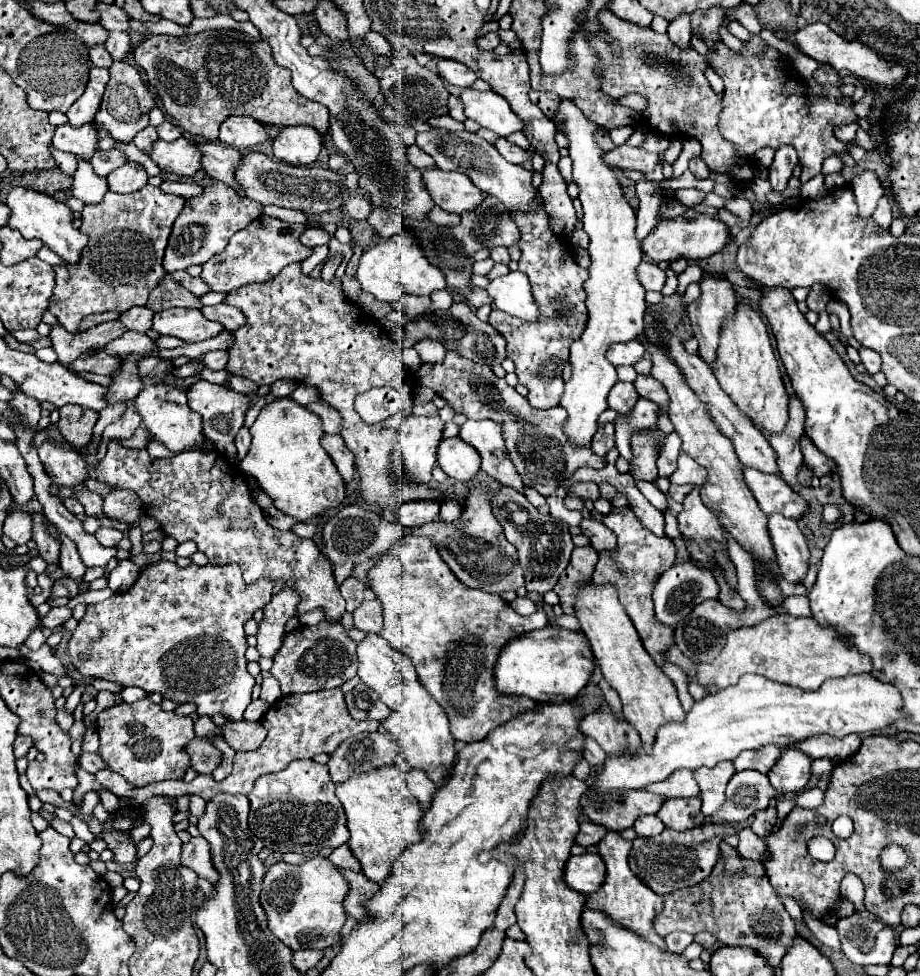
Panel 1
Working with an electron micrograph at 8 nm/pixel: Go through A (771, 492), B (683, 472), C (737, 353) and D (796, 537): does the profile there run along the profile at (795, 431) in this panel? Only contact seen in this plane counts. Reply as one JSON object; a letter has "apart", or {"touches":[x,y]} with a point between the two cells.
{"A":{"touches":[785,481]},"B":"apart","C":{"touches":[786,420]},"D":"apart"}

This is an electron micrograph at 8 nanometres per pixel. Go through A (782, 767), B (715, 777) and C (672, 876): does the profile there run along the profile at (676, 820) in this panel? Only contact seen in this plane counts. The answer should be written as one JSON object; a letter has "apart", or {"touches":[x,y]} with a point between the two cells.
{"A":"apart","B":{"touches":[701,807]},"C":{"touches":[683,829]}}

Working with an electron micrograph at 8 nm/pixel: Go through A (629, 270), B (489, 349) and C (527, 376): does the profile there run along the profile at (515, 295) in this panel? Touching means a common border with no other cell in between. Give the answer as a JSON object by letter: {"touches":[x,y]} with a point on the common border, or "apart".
{"A":"apart","B":"apart","C":{"touches":[533,298]}}

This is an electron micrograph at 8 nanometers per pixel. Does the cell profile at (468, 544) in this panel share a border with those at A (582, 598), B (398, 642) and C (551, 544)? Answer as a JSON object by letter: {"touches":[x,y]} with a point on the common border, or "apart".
{"A":"apart","B":{"touches":[448,565]},"C":{"touches":[510,543]}}

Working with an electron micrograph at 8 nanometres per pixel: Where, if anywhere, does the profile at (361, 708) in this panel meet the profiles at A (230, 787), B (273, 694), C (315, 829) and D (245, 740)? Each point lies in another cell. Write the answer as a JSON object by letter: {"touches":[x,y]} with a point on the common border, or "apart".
{"A":{"touches":[352,716]},"B":"apart","C":"apart","D":"apart"}

